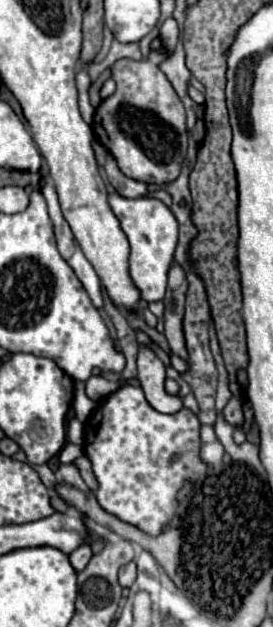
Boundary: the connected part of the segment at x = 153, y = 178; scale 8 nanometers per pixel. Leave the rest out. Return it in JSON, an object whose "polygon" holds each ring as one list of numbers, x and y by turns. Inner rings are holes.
{"polygon":[[150,52,148,60,118,60,112,66,116,92,96,108,92,122,96,138,112,152,128,178,158,186,178,178,188,150,184,104,158,68,164,58,164,52]]}

